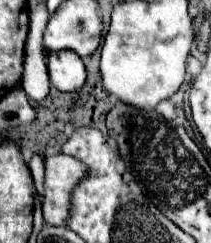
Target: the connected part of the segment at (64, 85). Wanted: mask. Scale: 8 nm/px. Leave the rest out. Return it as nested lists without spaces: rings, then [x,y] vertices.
[[[45,50],[51,84],[61,92],[77,92],[85,84],[83,60],[73,50]]]

